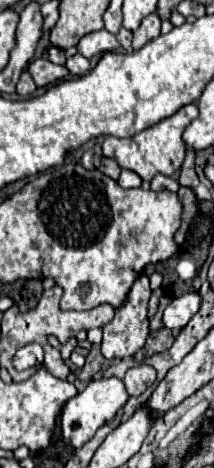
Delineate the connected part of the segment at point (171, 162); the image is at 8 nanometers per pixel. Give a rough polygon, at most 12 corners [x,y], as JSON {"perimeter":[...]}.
{"perimeter":[[197,106],[129,138],[107,136],[103,156],[151,182],[173,176]]}

